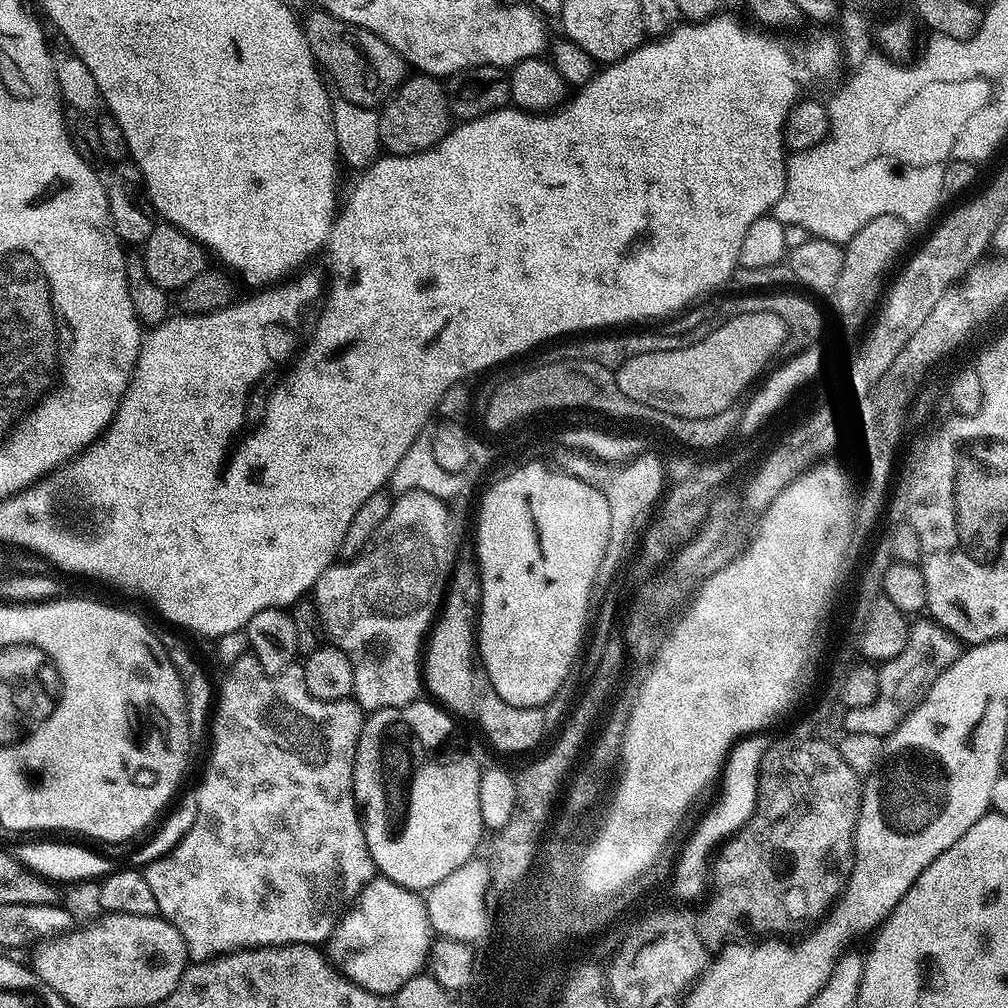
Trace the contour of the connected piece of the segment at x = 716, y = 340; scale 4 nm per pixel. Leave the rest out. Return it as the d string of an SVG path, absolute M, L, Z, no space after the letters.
M741 314L740 320L732 320L732 324L724 324L720 332L715 332L704 340L704 344L696 344L696 348L684 348L684 352L672 352L656 356L656 405L654 411L663 412L665 416L683 416L685 419L716 418L724 412L744 391L753 387L752 379L774 360L776 351L788 336L787 326L778 314L767 316L751 316Z

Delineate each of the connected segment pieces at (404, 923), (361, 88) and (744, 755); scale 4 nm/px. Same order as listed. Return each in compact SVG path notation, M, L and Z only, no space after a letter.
M373 878L336 921L336 929L326 941L326 955L332 967L347 980L371 992L390 996L411 976L425 971L433 943L425 897L392 880Z
M312 10L308 17L303 17L302 27L306 34L306 42L310 42L312 57L316 59L323 75L331 81L334 88L334 83L336 83L335 91L343 99L354 102L360 108L375 109L377 106L383 105L409 75L409 65L404 63L403 58L370 30L342 22L323 10Z
M766 732L749 733L741 737L728 753L720 776L720 783L722 782L720 796L715 804L711 808L709 805L703 813L693 837L681 845L677 864L671 869L672 892L678 899L694 900L705 893L710 878L710 859L714 849L737 834L756 809L760 766L766 750L772 745L772 738L769 738L768 734Z

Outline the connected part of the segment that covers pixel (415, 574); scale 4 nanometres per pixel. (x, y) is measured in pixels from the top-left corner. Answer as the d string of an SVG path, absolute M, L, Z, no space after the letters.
M406 492L397 495L392 501L390 514L378 526L378 530L368 539L368 545L358 555L345 559L343 562L333 562L318 578L314 589L316 612L320 615L320 627L323 635L336 647L342 649L346 658L350 658L350 666L353 670L354 686L352 696L365 713L371 714L383 708L401 708L411 704L422 692L422 645L439 613L440 605L444 599L444 593L452 574L452 565L458 559L458 551L452 545L452 524L448 521L449 505L443 500L434 498L434 494L425 492Z

